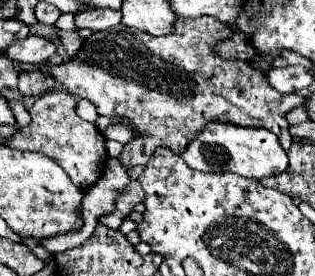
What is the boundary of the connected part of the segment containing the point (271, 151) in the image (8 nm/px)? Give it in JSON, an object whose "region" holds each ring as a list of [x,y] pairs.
{"region":[[[215,122],[207,126],[201,134],[193,136],[187,150],[181,154],[189,168],[201,172],[233,172],[245,178],[267,178],[277,176],[287,170],[287,154],[281,148],[277,136],[263,128],[241,128],[235,124]]]}

